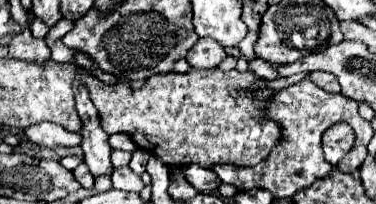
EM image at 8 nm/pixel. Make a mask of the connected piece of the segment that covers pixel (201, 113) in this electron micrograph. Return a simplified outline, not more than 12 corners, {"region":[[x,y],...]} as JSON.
{"region":[[253,72],[81,78],[167,166],[253,166],[281,136]]}

